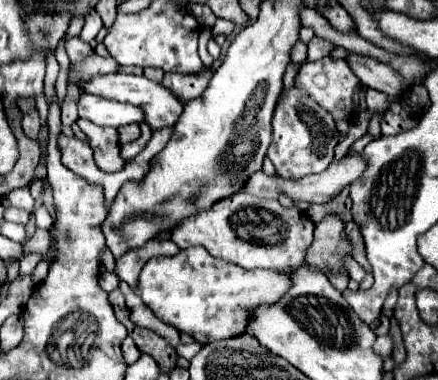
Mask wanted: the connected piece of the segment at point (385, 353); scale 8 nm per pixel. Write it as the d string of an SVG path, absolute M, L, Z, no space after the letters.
M381 335L375 339L375 345L373 345L373 353L381 359L387 359L391 357L393 353L393 337L391 335Z

